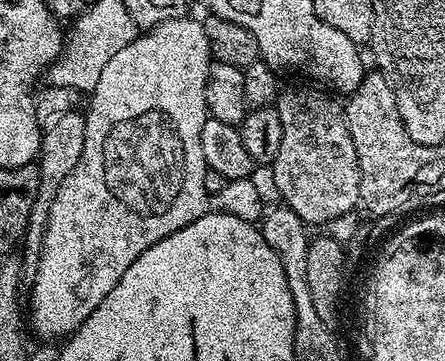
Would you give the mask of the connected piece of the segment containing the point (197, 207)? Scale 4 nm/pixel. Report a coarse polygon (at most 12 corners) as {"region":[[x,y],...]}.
{"region":[[166,20],[106,64],[32,282],[40,340],[75,332],[158,244],[263,217],[206,188],[213,61]]}

